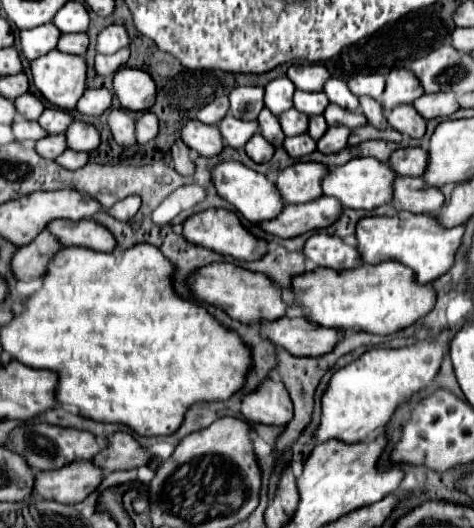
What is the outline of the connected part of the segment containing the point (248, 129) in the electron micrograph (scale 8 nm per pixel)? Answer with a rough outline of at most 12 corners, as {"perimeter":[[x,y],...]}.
{"perimeter":[[228,114],[220,124],[230,148],[244,144],[258,132],[258,122],[242,122]]}

